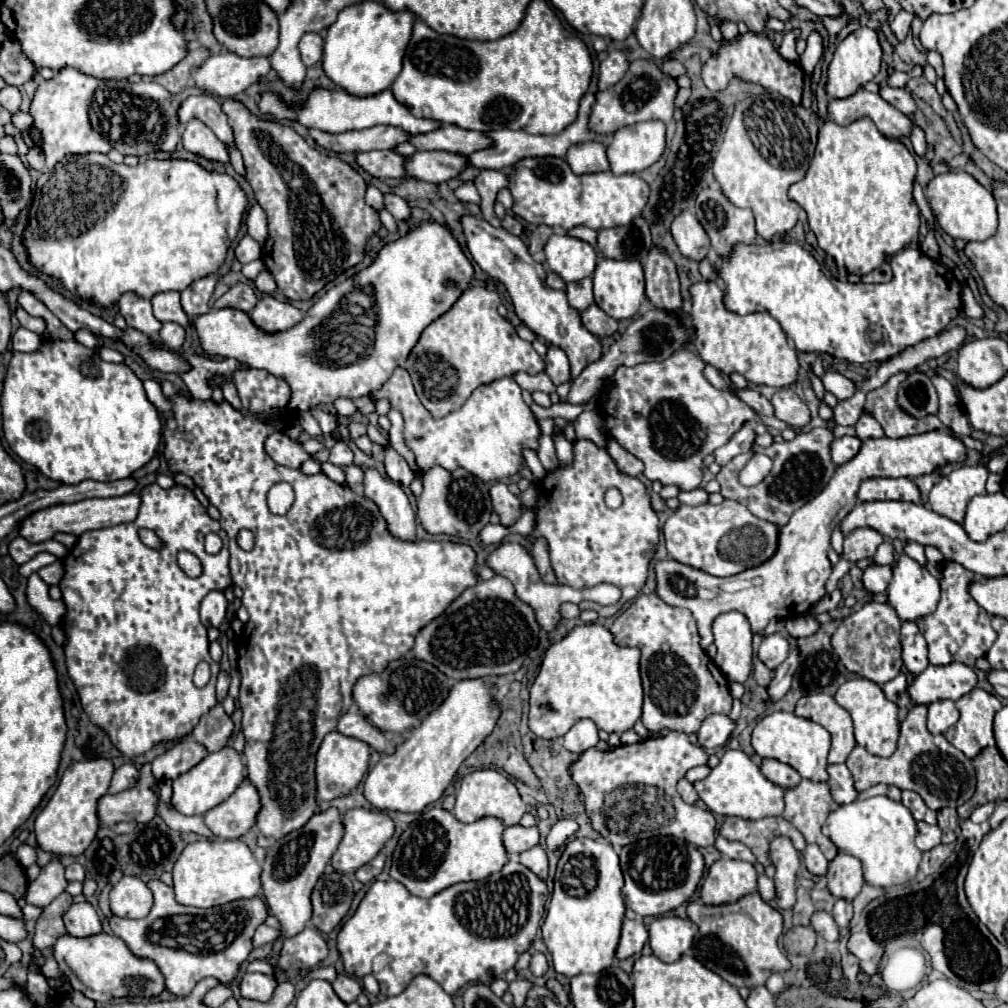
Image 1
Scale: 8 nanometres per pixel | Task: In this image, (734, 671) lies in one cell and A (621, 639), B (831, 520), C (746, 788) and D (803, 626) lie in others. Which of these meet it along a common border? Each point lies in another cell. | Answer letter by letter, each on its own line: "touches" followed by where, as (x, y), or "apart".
A: touches (720, 670)
B: touches (730, 611)
C: apart
D: apart

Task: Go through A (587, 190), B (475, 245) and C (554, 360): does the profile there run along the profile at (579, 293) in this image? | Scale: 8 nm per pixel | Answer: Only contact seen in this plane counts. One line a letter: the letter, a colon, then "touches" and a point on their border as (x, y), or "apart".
A: apart
B: touches (571, 305)
C: apart

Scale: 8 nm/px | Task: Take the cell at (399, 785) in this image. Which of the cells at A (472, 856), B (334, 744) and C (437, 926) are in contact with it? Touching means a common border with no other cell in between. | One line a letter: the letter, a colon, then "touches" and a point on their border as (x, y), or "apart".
A: touches (428, 806)
B: touches (366, 773)
C: apart

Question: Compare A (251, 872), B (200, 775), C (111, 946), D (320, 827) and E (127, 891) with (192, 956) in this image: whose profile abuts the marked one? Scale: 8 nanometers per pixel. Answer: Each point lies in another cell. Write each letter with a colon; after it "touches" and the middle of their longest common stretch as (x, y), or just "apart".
A: touches (209, 907)
B: apart
C: touches (143, 957)
D: touches (265, 902)
E: touches (149, 910)

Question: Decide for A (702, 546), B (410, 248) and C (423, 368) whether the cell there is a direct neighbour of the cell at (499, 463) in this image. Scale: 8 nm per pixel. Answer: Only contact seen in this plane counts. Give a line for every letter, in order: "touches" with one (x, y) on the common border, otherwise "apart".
A: apart
B: touches (387, 380)
C: touches (454, 409)

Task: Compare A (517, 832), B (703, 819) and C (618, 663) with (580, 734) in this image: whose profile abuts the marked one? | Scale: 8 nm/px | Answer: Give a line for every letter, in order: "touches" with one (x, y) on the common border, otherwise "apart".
A: apart
B: touches (587, 749)
C: touches (577, 721)

